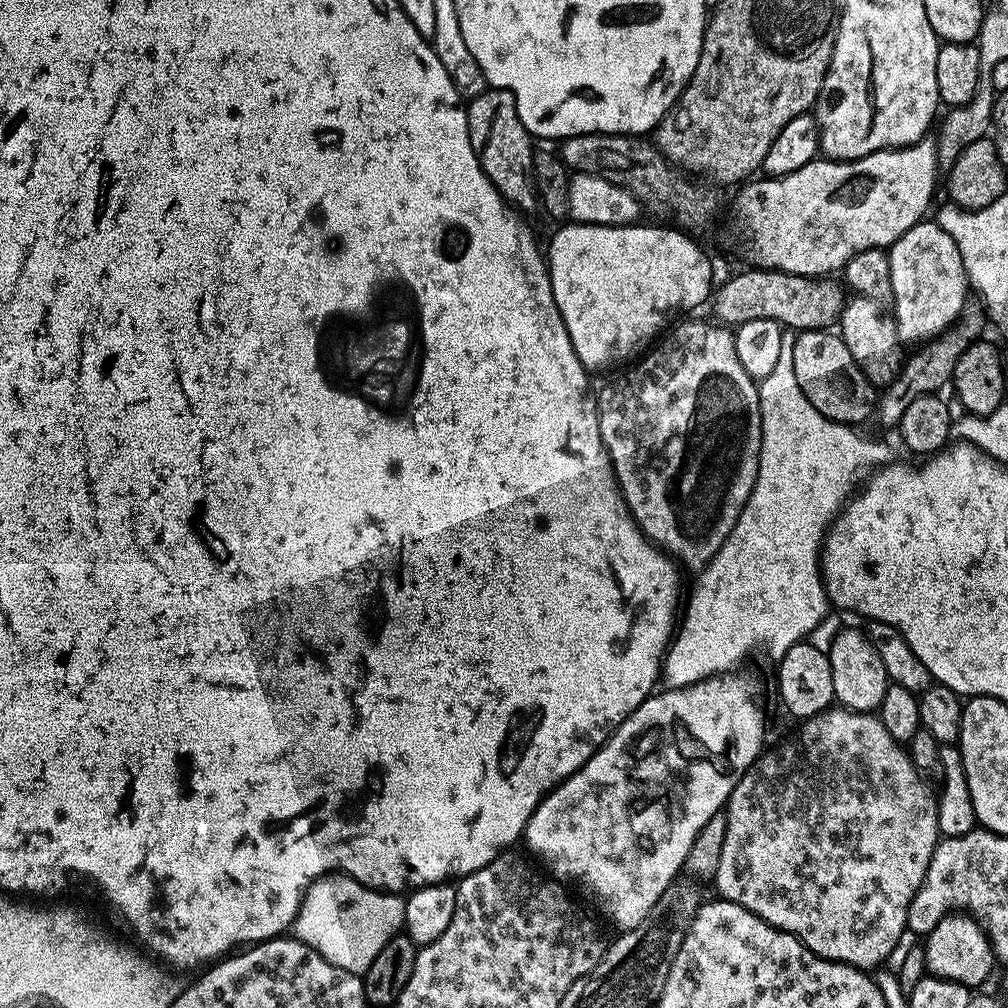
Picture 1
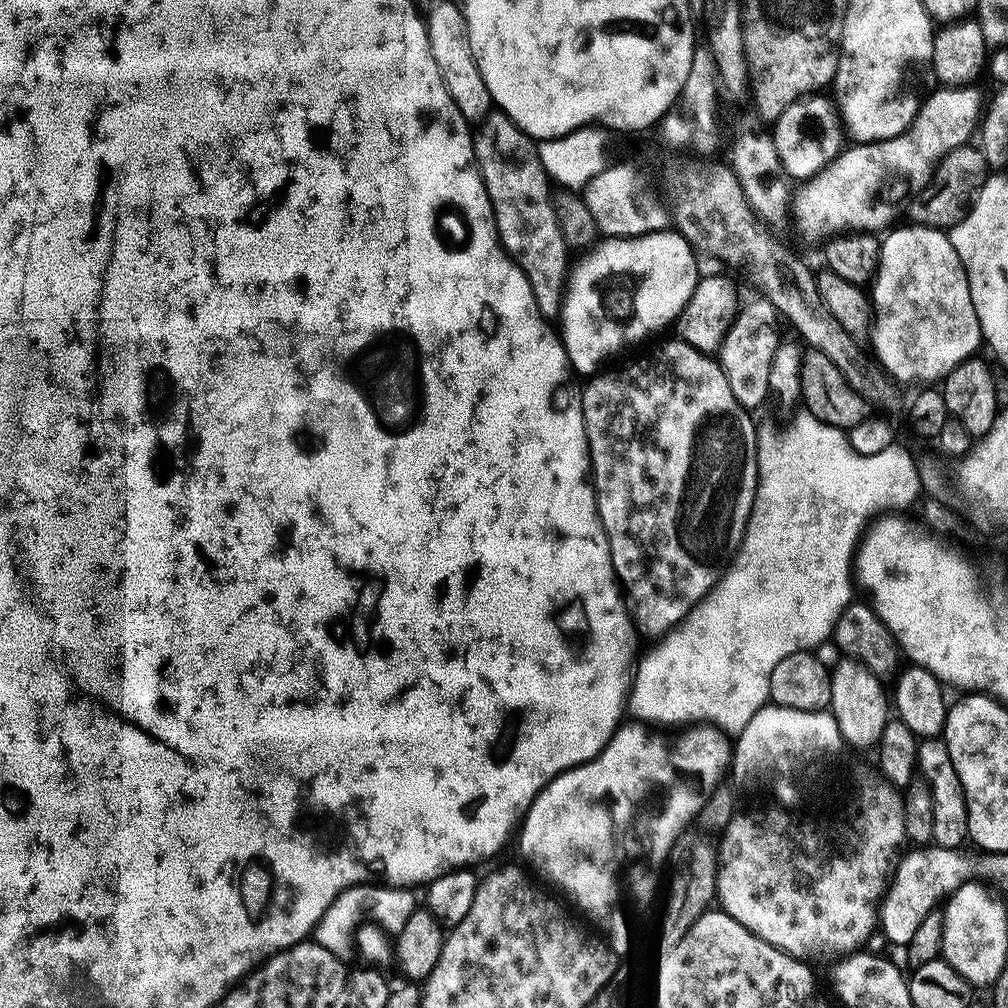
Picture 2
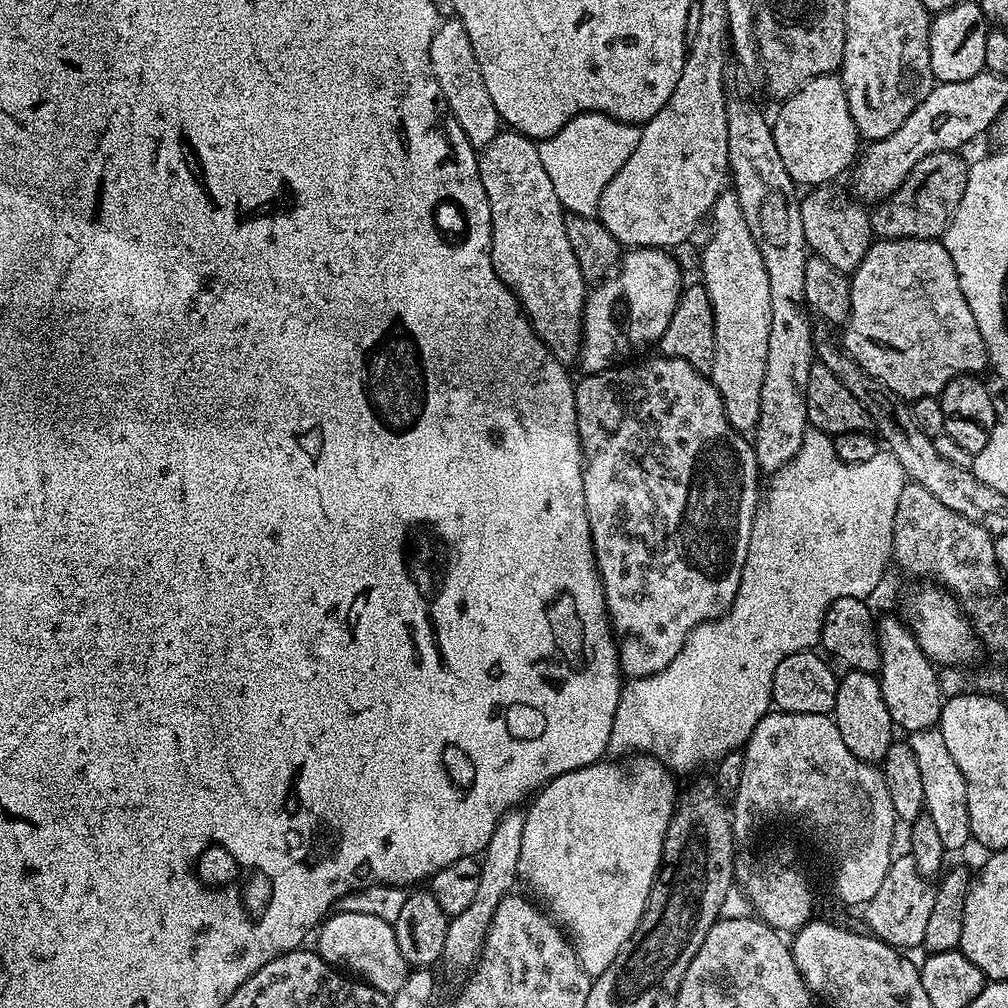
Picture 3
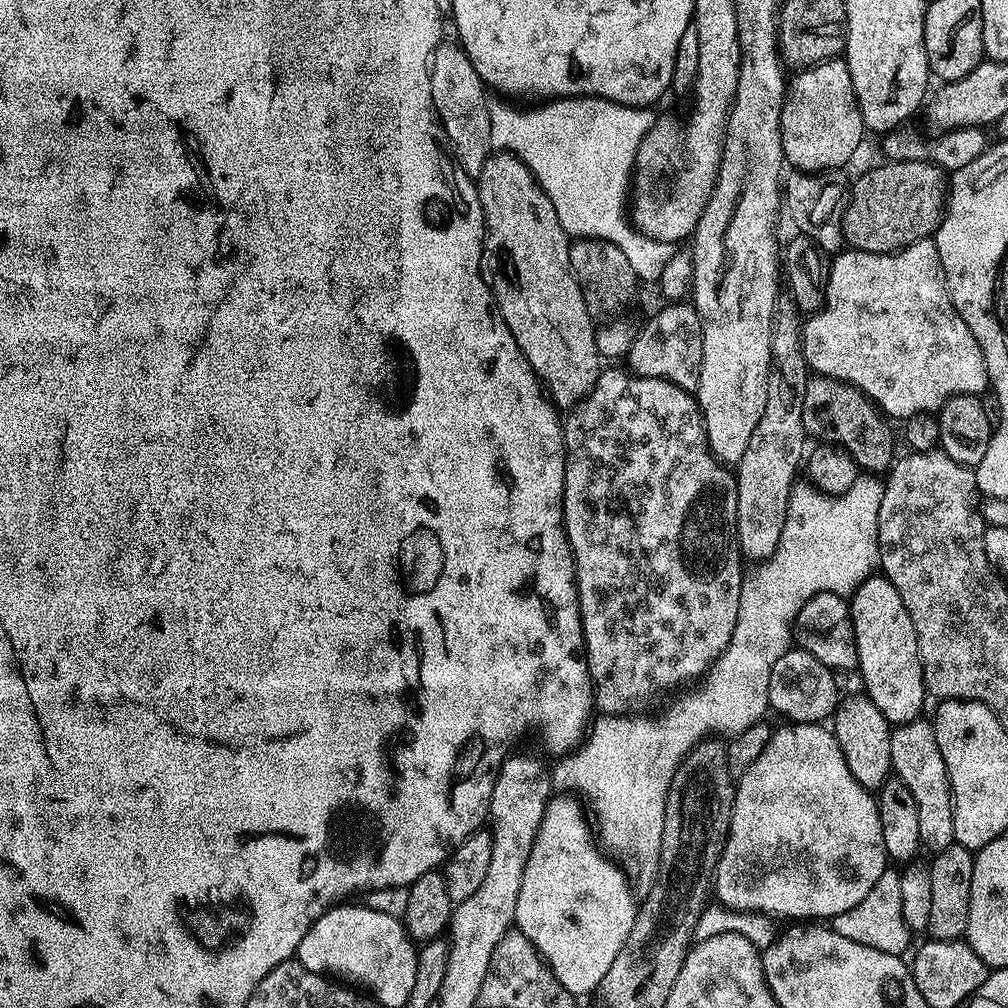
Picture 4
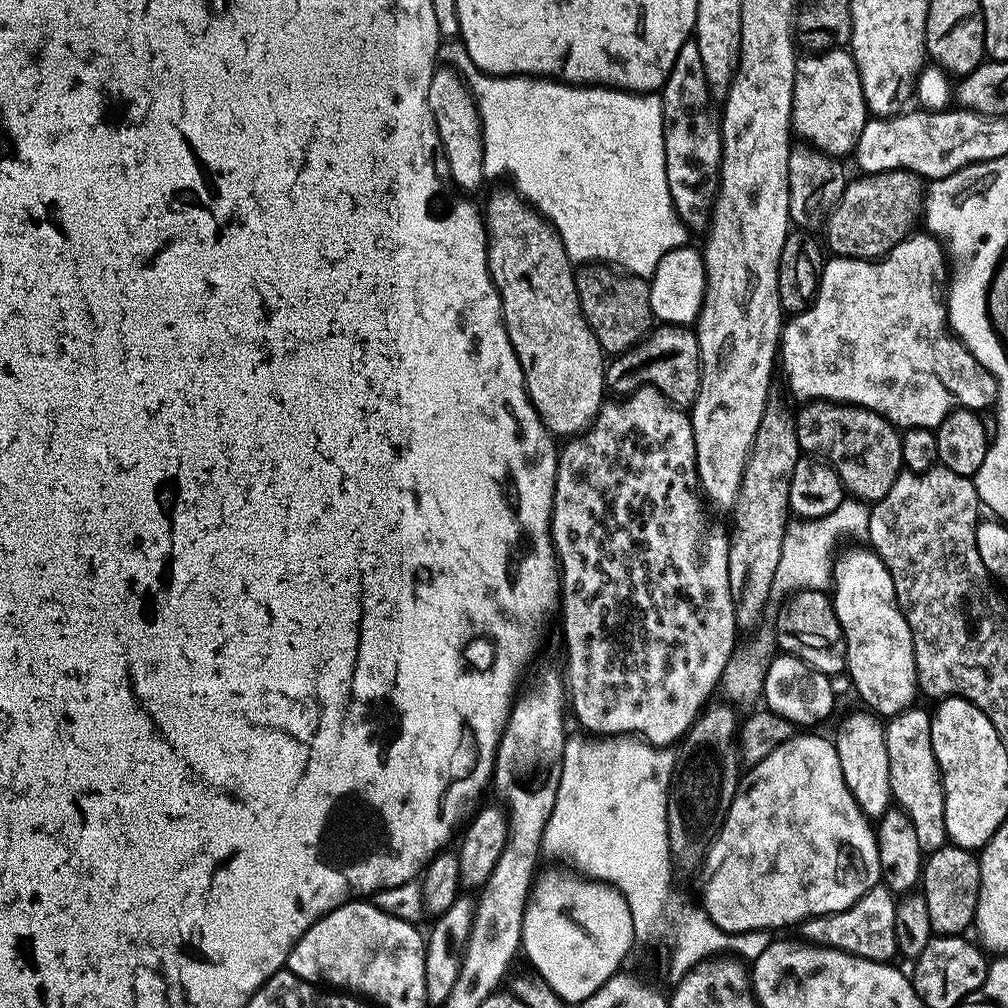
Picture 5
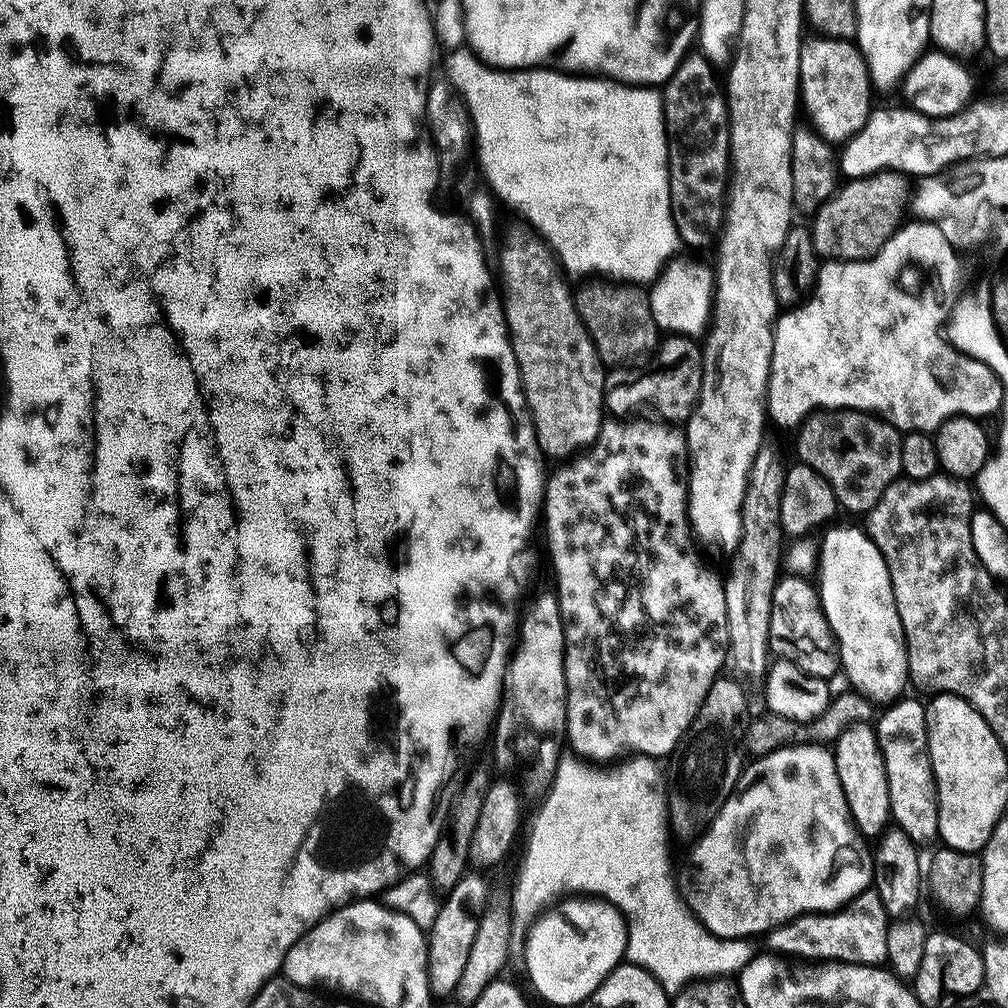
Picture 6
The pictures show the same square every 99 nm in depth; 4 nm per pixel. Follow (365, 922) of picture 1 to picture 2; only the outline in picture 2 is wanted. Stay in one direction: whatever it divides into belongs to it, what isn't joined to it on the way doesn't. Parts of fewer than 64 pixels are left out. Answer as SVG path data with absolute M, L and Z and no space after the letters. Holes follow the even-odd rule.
M357 884L355 888L347 888L338 893L317 921L314 929L315 943L338 957L348 958L348 955L354 952L354 937L365 922L371 922L388 934L400 932L417 909L416 894L407 888L389 888L376 884Z

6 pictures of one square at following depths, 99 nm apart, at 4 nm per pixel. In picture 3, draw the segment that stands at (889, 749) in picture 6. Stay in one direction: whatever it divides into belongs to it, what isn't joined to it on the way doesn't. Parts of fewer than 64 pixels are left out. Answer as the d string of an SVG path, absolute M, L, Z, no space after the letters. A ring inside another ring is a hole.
M939 727L913 732L906 742L910 750L914 750L914 759L918 762L919 773L922 774L924 812L930 822L934 822L945 853L952 854L959 848L966 847L972 840L970 814L966 802L966 778L962 778L962 770L958 770L958 765L954 763L954 757L946 747L946 738L942 738Z

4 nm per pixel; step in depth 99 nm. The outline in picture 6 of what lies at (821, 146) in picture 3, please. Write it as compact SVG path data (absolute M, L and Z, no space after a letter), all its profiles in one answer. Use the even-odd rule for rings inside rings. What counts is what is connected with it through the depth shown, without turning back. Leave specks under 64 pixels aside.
M812 34L800 45L800 97L808 107L811 125L823 140L833 146L843 145L855 132L866 126L874 111L874 89L868 77L864 56L851 40Z

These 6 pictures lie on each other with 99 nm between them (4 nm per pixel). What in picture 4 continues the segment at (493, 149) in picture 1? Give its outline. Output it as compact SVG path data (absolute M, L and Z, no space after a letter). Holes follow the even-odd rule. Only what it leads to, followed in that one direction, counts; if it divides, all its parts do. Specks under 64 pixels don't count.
M499 150L493 151L492 155L486 158L486 162L482 166L482 174L475 181L475 186L478 190L480 205L484 211L486 235L484 238L483 251L486 253L487 271L488 268L492 271L492 276L490 275L490 287L492 289L496 310L500 313L500 317L506 322L510 334L514 334L514 342L518 342L518 346L522 350L526 362L530 362L530 366L535 370L536 376L539 377L541 383L546 387L547 393L550 395L557 409L571 409L588 395L588 392L594 386L594 382L600 377L602 371L602 357L596 345L597 325L592 325L595 324L594 317L588 313L588 307L582 298L582 290L578 286L578 282L574 278L572 267L570 266L570 254L568 253L570 237L568 233L562 230L562 222L558 222L558 213L554 211L554 202L550 202L550 198L544 193L542 186L536 181L536 176L526 166L526 162L519 160L514 153L501 152Z

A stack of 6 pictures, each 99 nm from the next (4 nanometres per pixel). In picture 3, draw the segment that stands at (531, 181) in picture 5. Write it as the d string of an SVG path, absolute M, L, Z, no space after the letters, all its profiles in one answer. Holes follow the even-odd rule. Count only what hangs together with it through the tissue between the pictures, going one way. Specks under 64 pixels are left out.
M583 112L562 126L547 140L539 141L542 166L546 166L546 174L550 174L550 182L554 182L554 194L558 194L558 202L565 213L573 216L596 216L600 207L602 190L626 166L626 158L634 154L634 146L638 146L640 128L635 124L627 124L615 120L601 112Z

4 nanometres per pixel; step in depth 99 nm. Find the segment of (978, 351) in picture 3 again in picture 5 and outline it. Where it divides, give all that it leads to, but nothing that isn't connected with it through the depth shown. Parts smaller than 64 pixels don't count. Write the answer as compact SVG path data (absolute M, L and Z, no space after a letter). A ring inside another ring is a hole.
M913 234L908 239L898 242L892 249L878 260L852 260L849 256L837 256L829 259L820 269L820 286L816 289L816 299L804 309L791 317L792 320L783 325L780 334L778 360L784 364L784 372L788 375L788 388L801 401L809 400L839 400L846 404L858 404L878 413L890 421L897 429L931 428L935 430L952 411L958 408L973 410L988 410L996 402L996 380L970 354L970 350L960 340L956 339L951 328L948 327L948 310L946 296L942 291L942 284L936 281L936 275L945 271L946 261L940 241L931 234Z

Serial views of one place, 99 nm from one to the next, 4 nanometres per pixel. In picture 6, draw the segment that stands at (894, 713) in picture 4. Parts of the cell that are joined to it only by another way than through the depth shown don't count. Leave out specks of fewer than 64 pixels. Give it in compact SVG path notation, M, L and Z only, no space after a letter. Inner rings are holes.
M863 527L831 528L823 533L824 541L819 541L818 544L818 569L820 568L818 591L820 605L826 614L826 622L840 649L840 668L848 675L849 685L861 696L866 696L873 702L895 701L905 695L904 687L909 687L910 681L904 631L894 602L894 590L888 567L878 546L874 546L874 542Z

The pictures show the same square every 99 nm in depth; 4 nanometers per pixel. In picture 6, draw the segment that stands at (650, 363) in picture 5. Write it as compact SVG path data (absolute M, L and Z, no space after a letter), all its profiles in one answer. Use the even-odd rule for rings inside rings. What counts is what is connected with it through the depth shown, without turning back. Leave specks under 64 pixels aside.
M672 334L661 339L656 352L657 358L661 368L657 372L646 373L633 386L632 396L636 400L645 400L660 415L657 417L661 421L680 420L680 422L686 422L692 416L692 411L695 410L702 390L704 353L701 345L693 339Z

